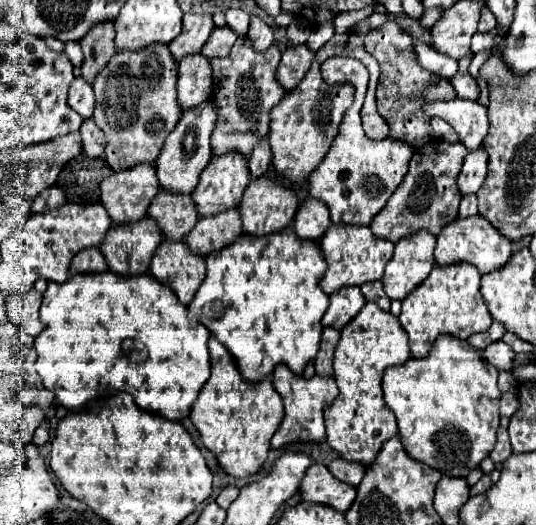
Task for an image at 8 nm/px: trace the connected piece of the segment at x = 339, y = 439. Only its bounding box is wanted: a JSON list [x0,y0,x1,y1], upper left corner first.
[324,301,408,465]

